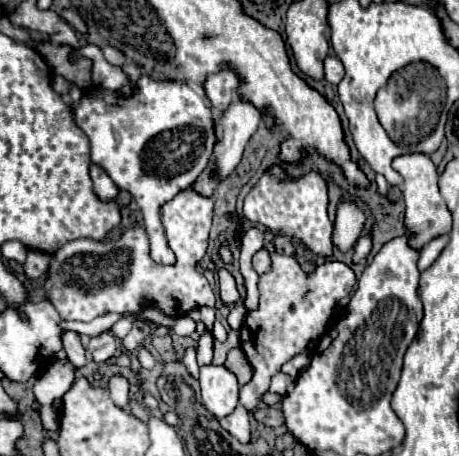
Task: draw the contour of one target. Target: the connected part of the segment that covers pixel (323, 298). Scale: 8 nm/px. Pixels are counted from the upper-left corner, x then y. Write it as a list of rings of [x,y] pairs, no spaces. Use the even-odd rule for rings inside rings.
[[[265,231],[265,247],[269,247],[269,253],[271,253],[271,269],[259,277],[259,307],[257,307],[257,311],[249,311],[249,315],[245,317],[245,327],[251,333],[253,347],[243,347],[243,327],[241,327],[241,349],[253,369],[251,381],[241,385],[241,393],[239,393],[239,403],[247,411],[253,411],[259,405],[259,397],[263,397],[269,391],[271,377],[281,371],[281,365],[285,361],[293,359],[295,355],[303,353],[309,341],[313,341],[325,333],[325,327],[333,315],[335,305],[343,297],[349,297],[349,293],[355,285],[353,269],[341,261],[327,259],[323,263],[311,263],[311,271],[305,271],[301,267],[301,263],[297,261],[297,255],[285,255],[285,253],[273,251],[273,233],[271,231]]]

